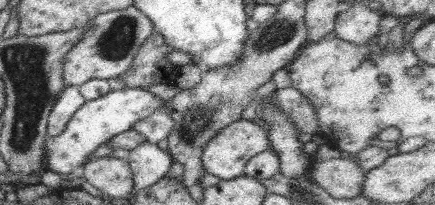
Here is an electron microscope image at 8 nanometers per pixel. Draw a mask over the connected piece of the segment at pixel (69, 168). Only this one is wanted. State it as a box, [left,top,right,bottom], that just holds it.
[45,88,166,174]

